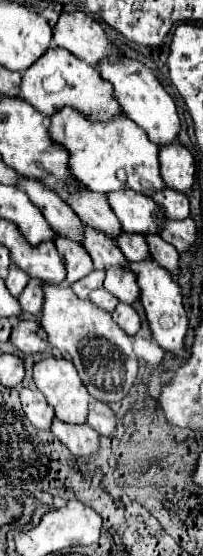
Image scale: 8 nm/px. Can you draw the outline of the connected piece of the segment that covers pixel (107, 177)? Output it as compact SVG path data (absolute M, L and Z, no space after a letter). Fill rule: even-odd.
M65 107L51 117L51 135L55 143L69 151L69 167L73 177L91 191L109 193L119 189L133 189L151 197L165 189L165 183L159 175L159 147L151 143L145 131L125 115L109 123L89 123L83 115ZM119 167L125 171L125 181L117 177Z

